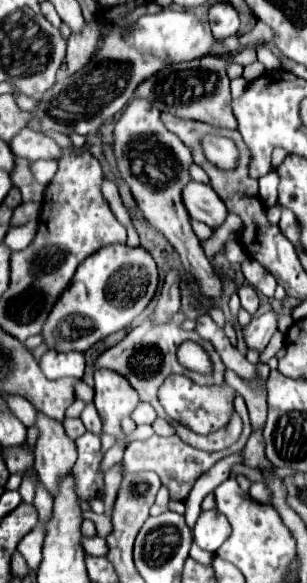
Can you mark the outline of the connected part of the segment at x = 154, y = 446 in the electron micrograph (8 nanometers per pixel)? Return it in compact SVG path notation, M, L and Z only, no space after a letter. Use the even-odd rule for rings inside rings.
M236 396L234 406L236 406L236 412L238 412L240 418L242 418L244 428L242 428L242 434L240 434L238 442L232 444L230 448L220 450L220 452L202 452L202 450L196 450L196 448L184 444L176 434L172 434L172 436L156 436L156 434L154 434L154 436L150 436L148 440L132 442L132 444L126 448L126 452L124 452L124 468L126 468L126 470L132 470L132 472L136 472L136 470L152 470L152 472L156 472L156 474L160 476L160 480L162 480L162 486L168 488L170 500L180 500L180 502L184 502L184 500L188 498L188 494L190 494L194 482L196 482L208 468L212 468L218 460L230 456L230 454L236 454L236 452L240 452L240 450L244 448L244 444L246 444L246 440L248 440L248 436L250 436L250 432L252 432L252 426L250 426L248 410L246 410L246 404L244 404L242 396Z

